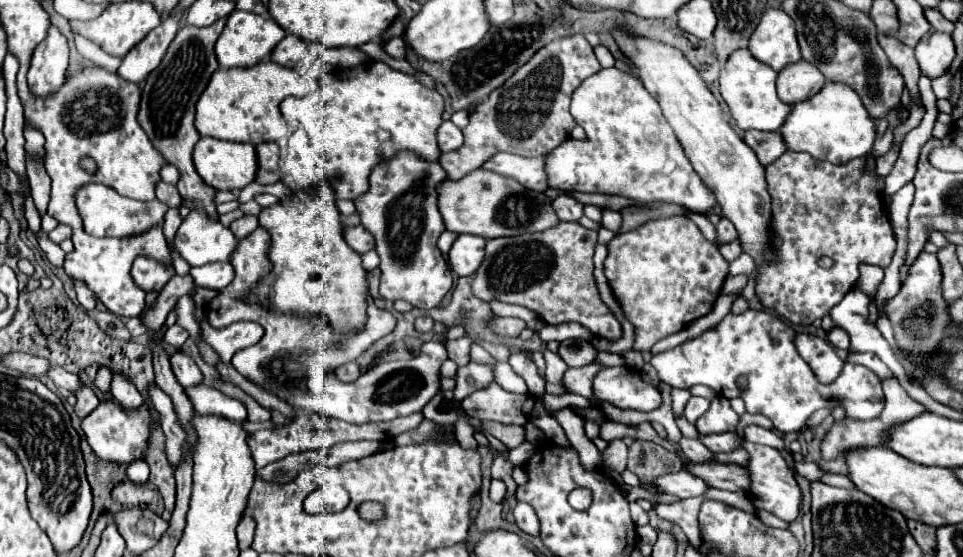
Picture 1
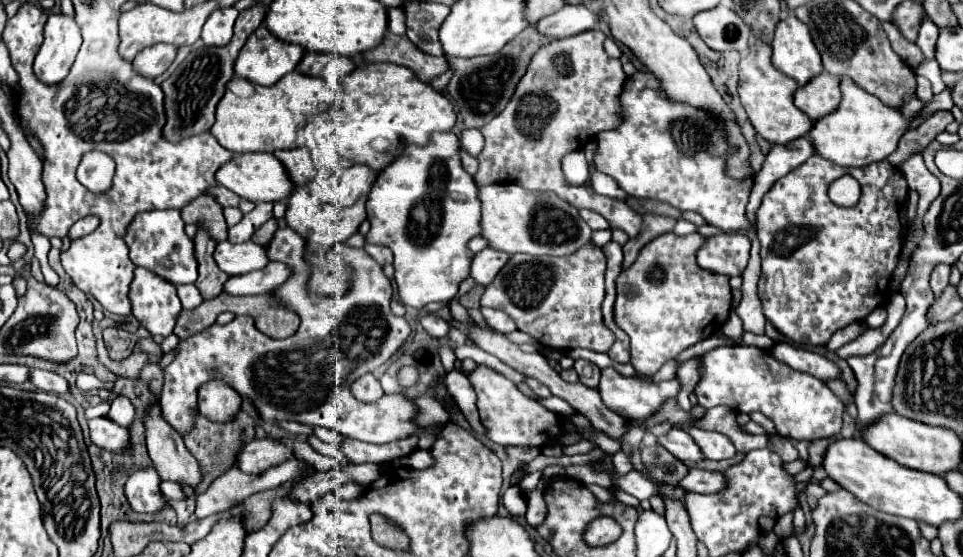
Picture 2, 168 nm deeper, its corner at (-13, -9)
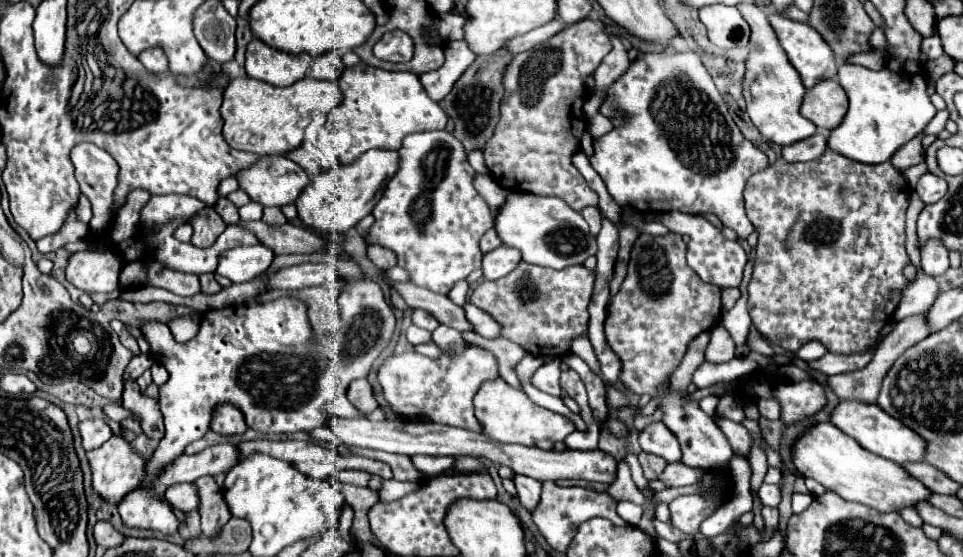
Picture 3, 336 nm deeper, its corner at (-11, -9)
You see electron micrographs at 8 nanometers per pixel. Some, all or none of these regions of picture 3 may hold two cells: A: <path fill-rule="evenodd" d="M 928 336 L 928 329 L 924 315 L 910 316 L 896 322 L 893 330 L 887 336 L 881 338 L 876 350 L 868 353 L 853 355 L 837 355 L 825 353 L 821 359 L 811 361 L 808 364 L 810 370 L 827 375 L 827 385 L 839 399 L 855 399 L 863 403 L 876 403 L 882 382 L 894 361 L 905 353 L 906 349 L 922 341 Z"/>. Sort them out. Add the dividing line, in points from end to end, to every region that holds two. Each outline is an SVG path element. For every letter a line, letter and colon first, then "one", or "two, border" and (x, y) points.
A: two, border (872, 352), (867, 364), (861, 368), (827, 376)

